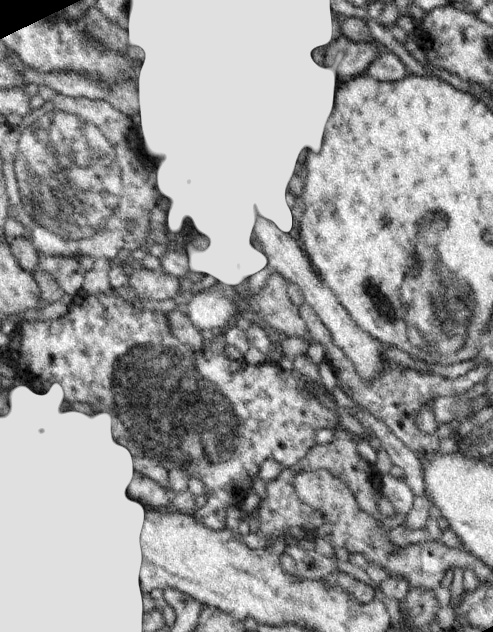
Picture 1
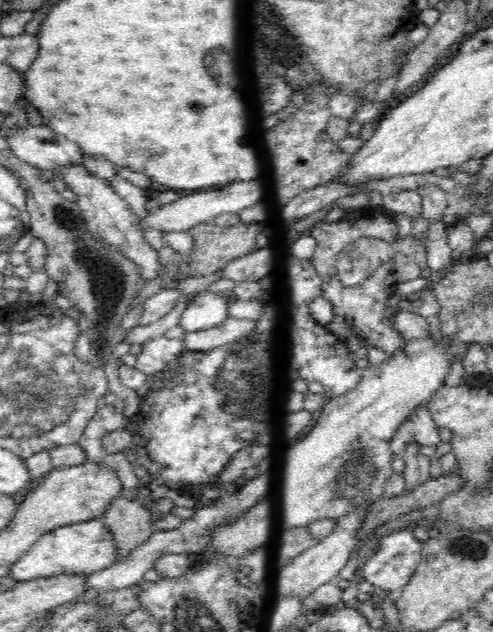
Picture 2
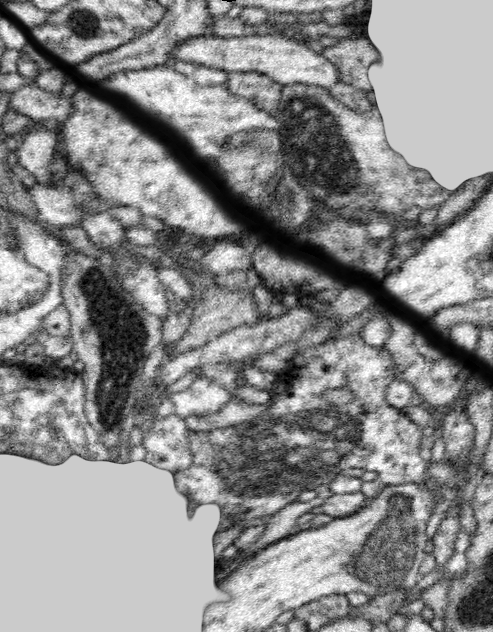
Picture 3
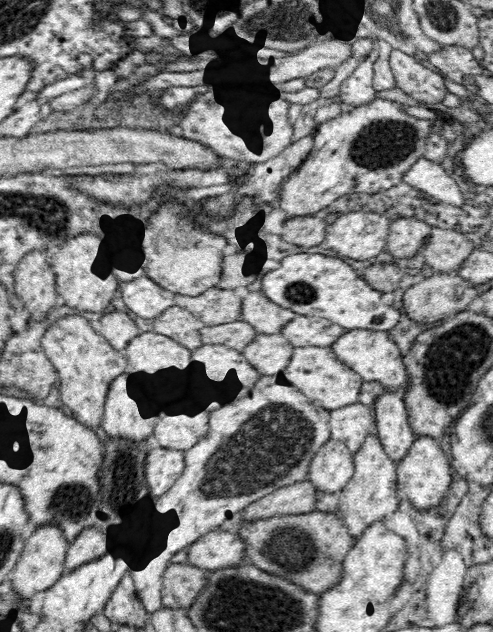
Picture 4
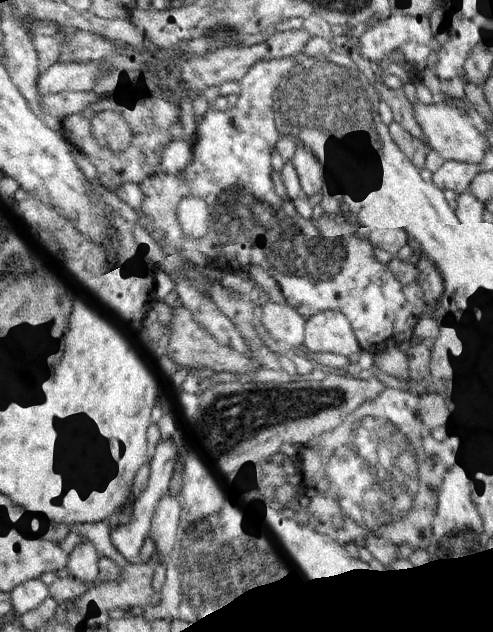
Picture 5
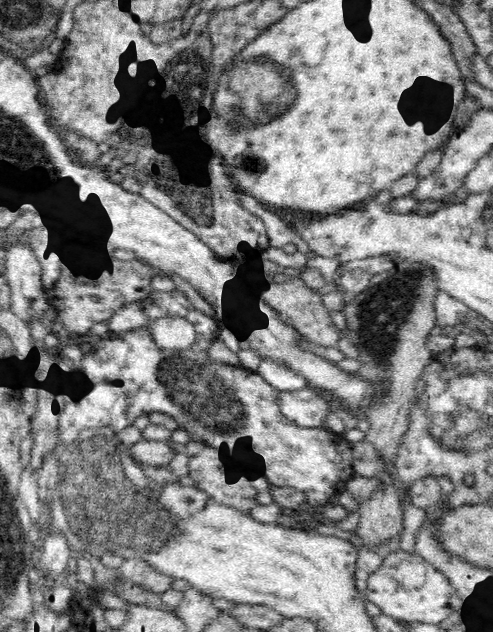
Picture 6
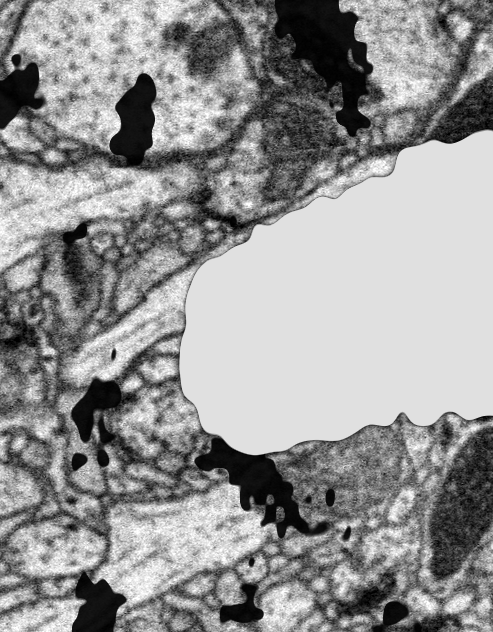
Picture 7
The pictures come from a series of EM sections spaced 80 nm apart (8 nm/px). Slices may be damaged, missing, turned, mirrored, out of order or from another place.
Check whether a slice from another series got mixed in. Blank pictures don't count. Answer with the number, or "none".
4

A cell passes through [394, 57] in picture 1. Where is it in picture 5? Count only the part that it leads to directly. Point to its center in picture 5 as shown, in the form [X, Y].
[83, 563]

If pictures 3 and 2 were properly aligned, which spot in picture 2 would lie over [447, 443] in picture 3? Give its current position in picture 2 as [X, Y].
[384, 355]

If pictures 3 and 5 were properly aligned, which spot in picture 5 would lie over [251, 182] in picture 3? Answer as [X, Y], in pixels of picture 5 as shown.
[42, 294]

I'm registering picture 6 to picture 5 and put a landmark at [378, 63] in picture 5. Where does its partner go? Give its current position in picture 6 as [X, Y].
[67, 570]

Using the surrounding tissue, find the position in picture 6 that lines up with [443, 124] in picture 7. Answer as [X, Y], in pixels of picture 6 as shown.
[43, 152]

